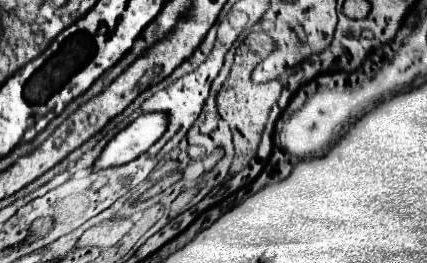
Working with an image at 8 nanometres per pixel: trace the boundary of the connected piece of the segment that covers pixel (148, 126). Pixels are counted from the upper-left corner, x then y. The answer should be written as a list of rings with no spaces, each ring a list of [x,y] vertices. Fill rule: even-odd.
[[[150,112],[138,116],[130,126],[120,130],[108,142],[108,146],[96,160],[94,170],[126,164],[138,158],[166,132],[166,126],[168,126],[168,114],[164,112]]]

